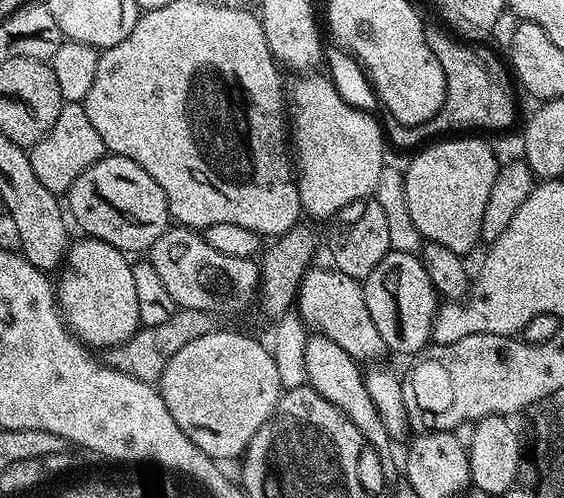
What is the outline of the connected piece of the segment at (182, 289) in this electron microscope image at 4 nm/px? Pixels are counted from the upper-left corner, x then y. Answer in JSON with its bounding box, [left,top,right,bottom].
[146,226,260,314]

